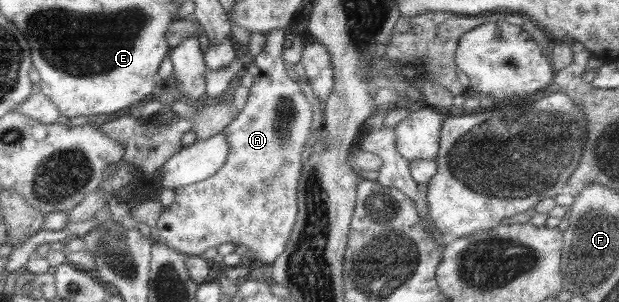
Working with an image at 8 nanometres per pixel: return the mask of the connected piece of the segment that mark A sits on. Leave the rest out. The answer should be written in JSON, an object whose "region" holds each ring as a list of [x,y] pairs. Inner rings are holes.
{"region":[[[285,29],[282,30],[281,32],[270,32],[268,34],[266,34],[266,36],[268,38],[265,43],[265,47],[261,51],[261,53],[259,53],[259,55],[255,55],[255,57],[248,57],[248,61],[251,63],[251,65],[255,65],[255,67],[257,67],[257,69],[259,70],[259,73],[257,73],[257,75],[255,75],[255,77],[253,77],[253,85],[251,85],[251,87],[249,87],[249,95],[247,97],[247,102],[245,103],[245,106],[243,107],[243,109],[241,109],[241,111],[239,111],[237,113],[237,116],[233,119],[233,121],[229,122],[229,124],[227,124],[227,126],[225,126],[225,128],[223,128],[222,133],[223,133],[223,135],[225,135],[225,141],[227,141],[227,157],[225,158],[225,162],[223,162],[221,167],[219,167],[219,169],[217,169],[216,173],[213,173],[213,176],[207,177],[207,179],[199,181],[198,183],[195,183],[195,184],[185,185],[184,187],[179,187],[177,190],[174,191],[175,196],[174,196],[173,202],[169,206],[165,206],[164,208],[162,208],[161,213],[159,214],[159,217],[157,218],[157,221],[156,221],[155,229],[157,229],[157,235],[159,235],[159,244],[165,244],[167,247],[173,248],[173,251],[181,252],[182,254],[185,254],[186,256],[199,256],[203,251],[205,251],[205,249],[209,249],[209,247],[216,247],[218,245],[221,245],[221,243],[231,243],[234,246],[244,245],[247,249],[249,249],[249,251],[253,252],[253,255],[255,255],[255,259],[258,264],[265,264],[265,265],[270,265],[270,263],[273,263],[273,260],[275,260],[275,258],[277,258],[277,255],[279,255],[281,253],[281,251],[283,251],[283,248],[285,247],[285,244],[287,243],[289,233],[292,230],[293,223],[296,219],[296,192],[295,191],[296,191],[297,181],[299,180],[299,177],[300,177],[300,170],[302,169],[301,152],[302,152],[305,141],[311,135],[310,105],[309,105],[308,101],[304,98],[304,96],[301,94],[298,83],[296,81],[291,81],[291,79],[289,79],[289,77],[286,75],[285,69],[287,68],[287,65],[285,65],[284,62],[280,59],[281,53],[284,50],[284,48],[282,47],[282,39],[281,39],[281,37],[283,35],[283,31],[285,31]]]}

